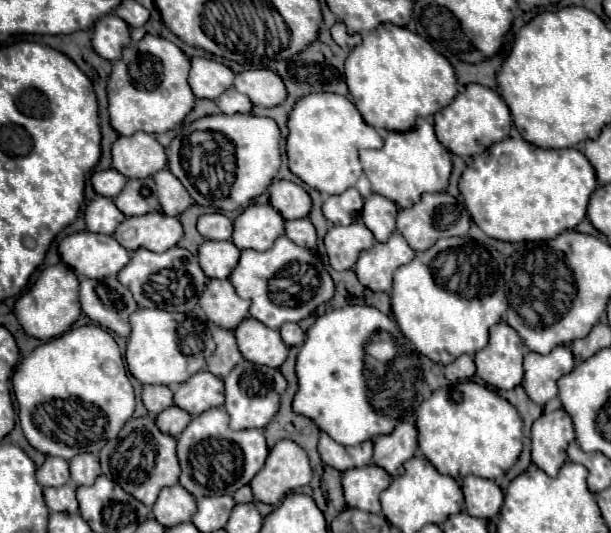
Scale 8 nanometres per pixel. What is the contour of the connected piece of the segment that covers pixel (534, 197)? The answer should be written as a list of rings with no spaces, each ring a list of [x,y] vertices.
[[[504,138],[474,156],[460,178],[460,194],[476,226],[504,242],[540,242],[576,228],[594,188],[594,168],[576,148],[542,150],[516,138]]]

